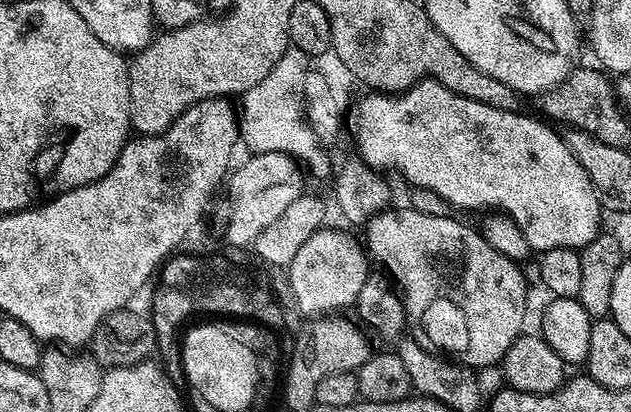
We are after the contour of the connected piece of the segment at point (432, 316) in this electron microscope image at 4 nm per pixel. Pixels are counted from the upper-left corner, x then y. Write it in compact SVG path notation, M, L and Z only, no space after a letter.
M400 207L397 211L392 211L392 209L382 210L368 220L362 232L364 232L362 242L367 250L369 260L373 264L381 263L379 266L387 272L391 282L398 288L398 295L403 300L407 319L406 327L411 338L422 346L431 348L441 356L473 369L492 367L495 363L497 366L503 360L506 349L510 349L510 345L522 333L523 327L520 326L524 323L524 306L528 303L528 287L524 284L523 273L520 272L522 270L521 264L514 262L510 257L502 257L502 253L498 253L498 249L486 245L486 241L480 236L480 232L475 226L467 227L466 224L459 223L458 220L451 219L448 215L431 215L428 211L415 211L412 207Z

